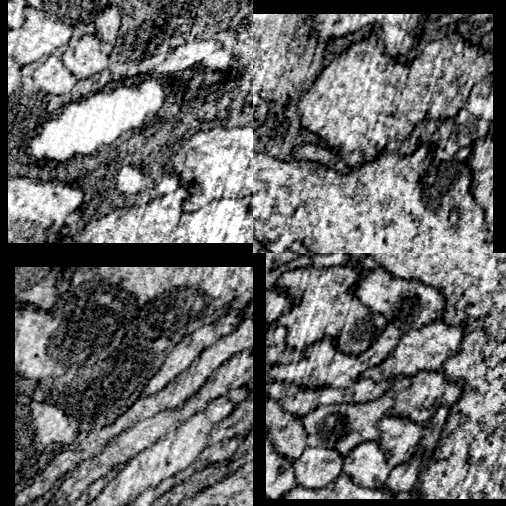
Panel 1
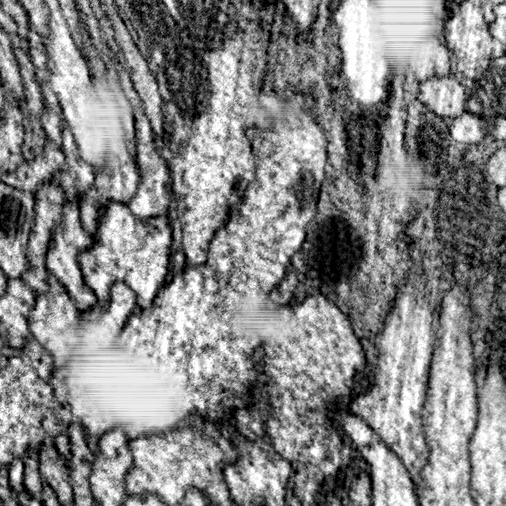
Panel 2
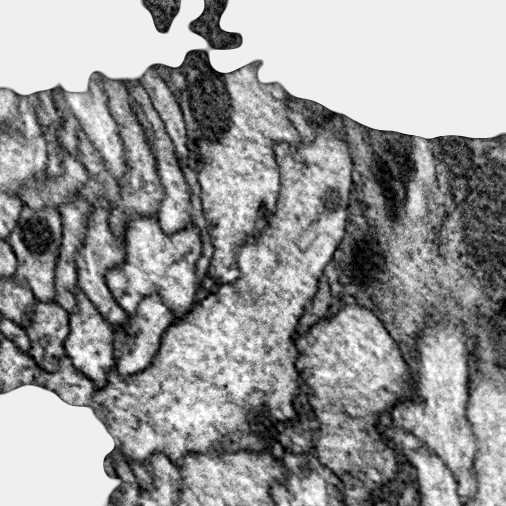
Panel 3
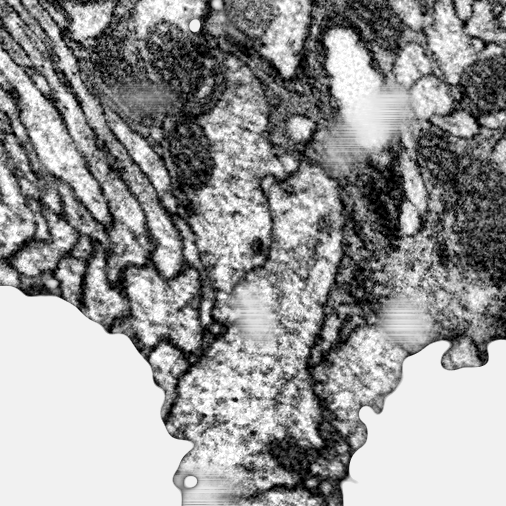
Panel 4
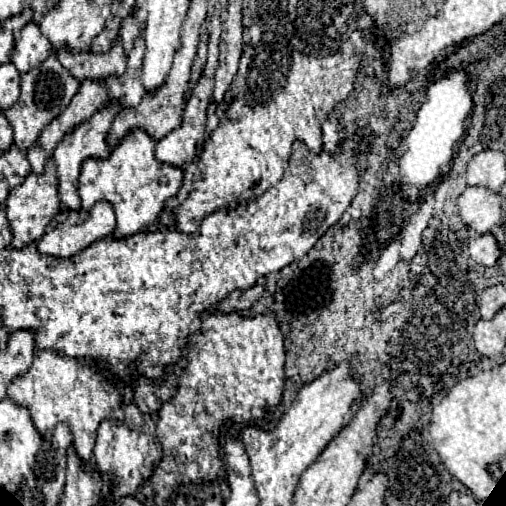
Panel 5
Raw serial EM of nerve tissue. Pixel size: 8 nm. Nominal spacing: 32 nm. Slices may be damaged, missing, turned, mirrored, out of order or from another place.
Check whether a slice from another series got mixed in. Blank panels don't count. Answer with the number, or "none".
none

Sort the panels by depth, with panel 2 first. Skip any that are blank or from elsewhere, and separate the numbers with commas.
2, 5, 3, 4, 1

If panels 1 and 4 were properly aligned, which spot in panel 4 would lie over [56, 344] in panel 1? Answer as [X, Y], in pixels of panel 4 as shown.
[168, 33]

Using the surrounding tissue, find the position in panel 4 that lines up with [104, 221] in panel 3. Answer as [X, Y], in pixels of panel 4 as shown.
[103, 280]

